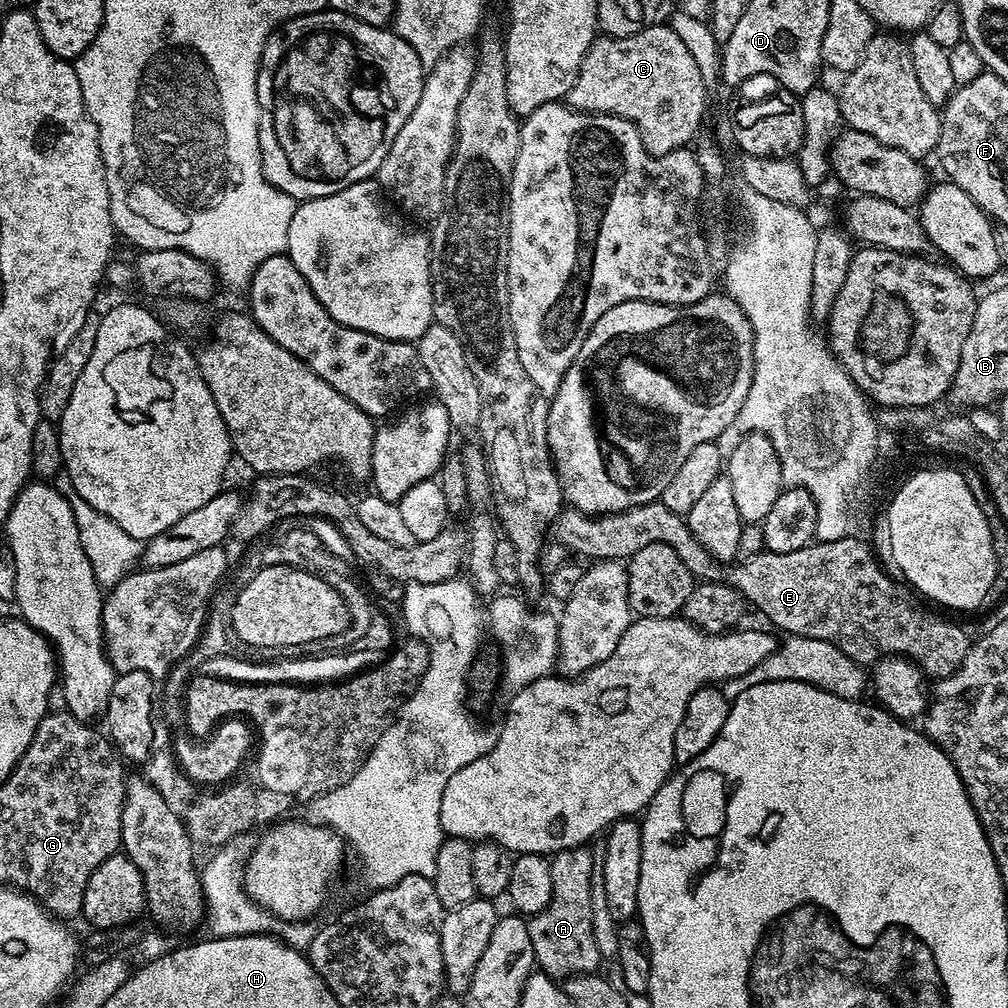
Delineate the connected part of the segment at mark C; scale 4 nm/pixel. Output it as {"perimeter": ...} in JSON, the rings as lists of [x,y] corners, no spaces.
{"perimeter":[[[653,22],[633,36],[604,36],[593,40],[590,50],[582,58],[578,78],[566,97],[568,107],[575,108],[577,112],[617,116],[631,122],[642,138],[644,149],[651,156],[665,156],[691,145],[701,131],[700,123],[704,120],[704,76],[700,73],[701,61],[686,50],[685,43],[667,23],[660,23]]]}

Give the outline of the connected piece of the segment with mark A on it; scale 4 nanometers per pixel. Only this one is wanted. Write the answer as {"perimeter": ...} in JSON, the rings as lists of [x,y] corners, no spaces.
{"perimeter":[[[588,846],[579,848],[567,848],[555,853],[550,860],[550,878],[554,882],[554,890],[550,894],[550,902],[546,910],[542,910],[537,916],[528,920],[530,930],[530,946],[534,946],[534,958],[536,968],[543,975],[552,977],[557,982],[563,982],[570,976],[587,976],[595,973],[596,968],[602,963],[602,957],[598,950],[598,942],[594,942],[594,922],[590,910],[590,890],[592,889],[592,860],[593,849]]]}

